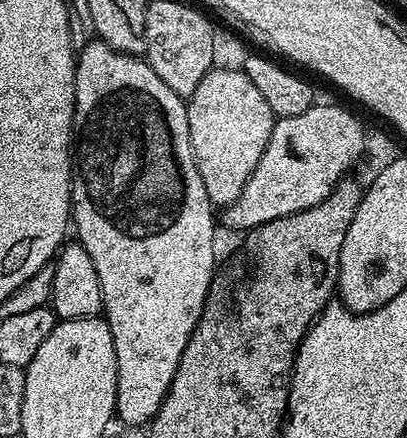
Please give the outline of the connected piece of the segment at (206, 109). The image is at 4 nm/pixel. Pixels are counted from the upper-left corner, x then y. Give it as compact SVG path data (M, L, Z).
M212 68L188 98L187 108L193 153L209 200L217 207L235 203L271 139L275 118L267 99L242 70Z

